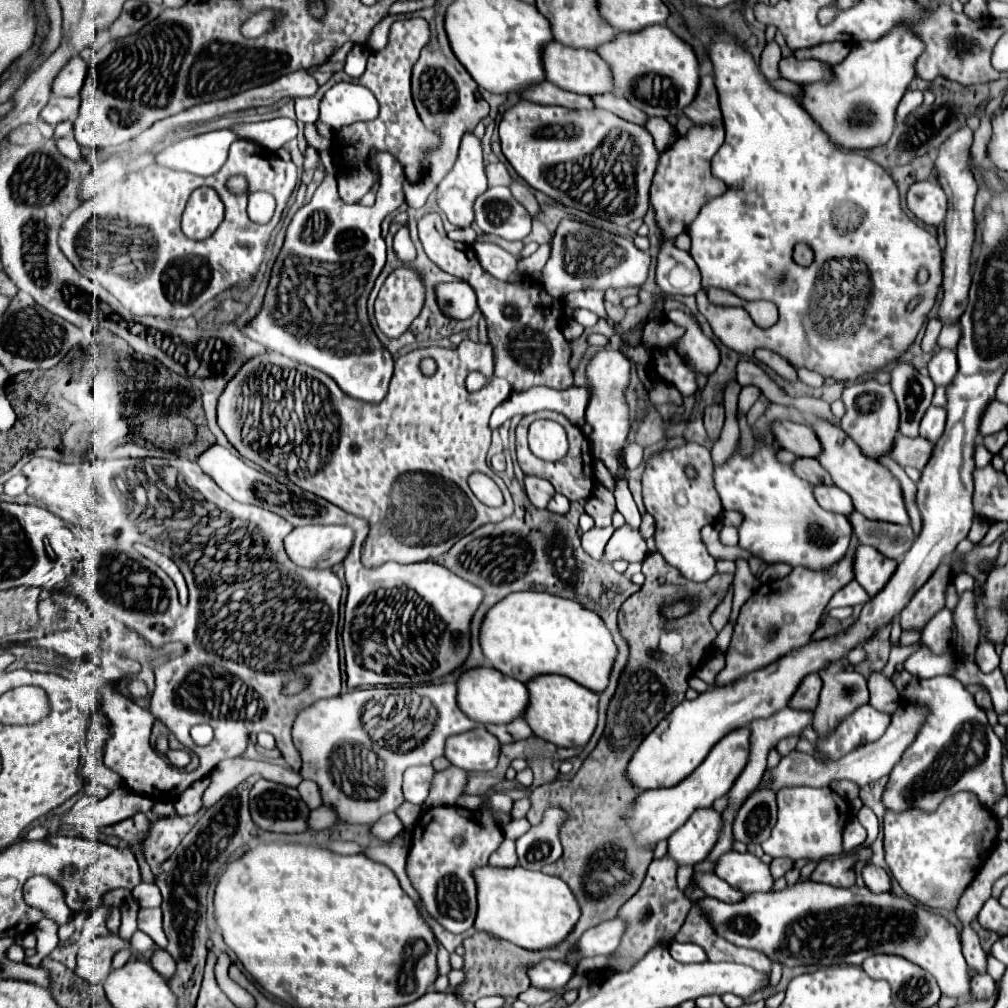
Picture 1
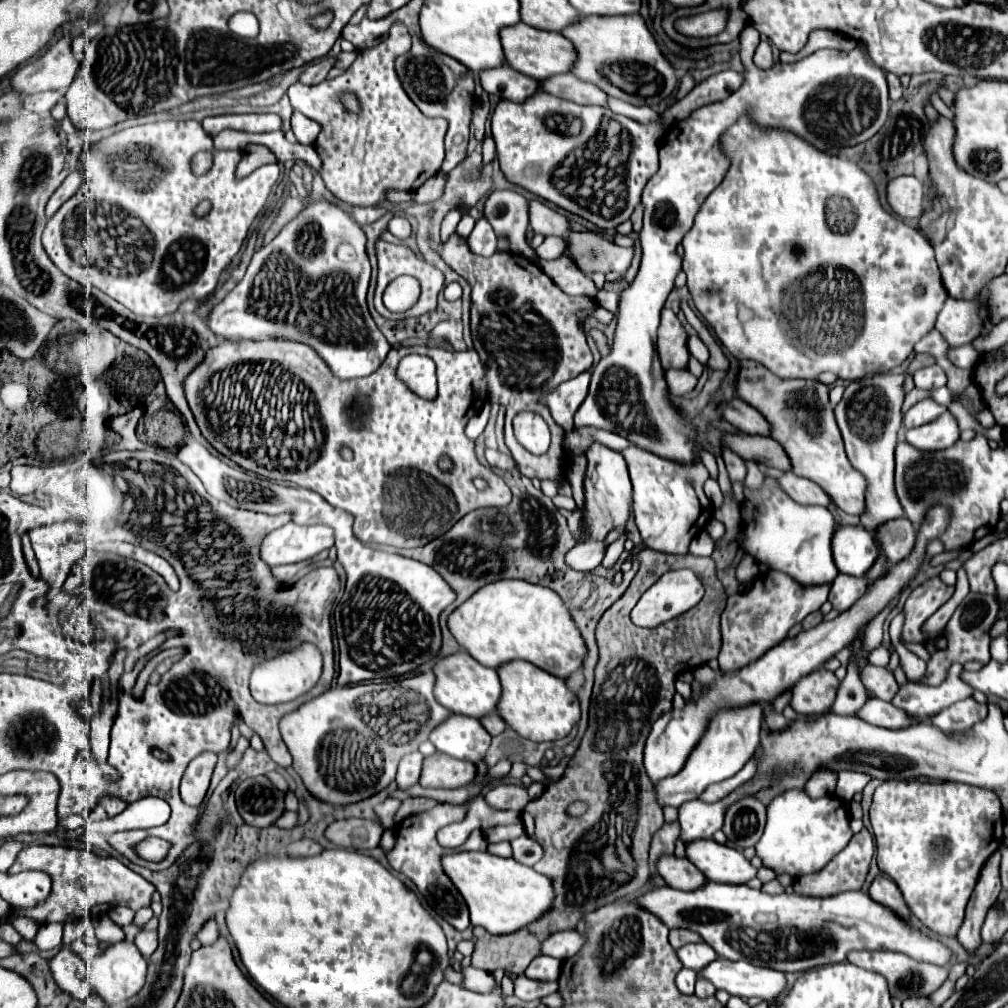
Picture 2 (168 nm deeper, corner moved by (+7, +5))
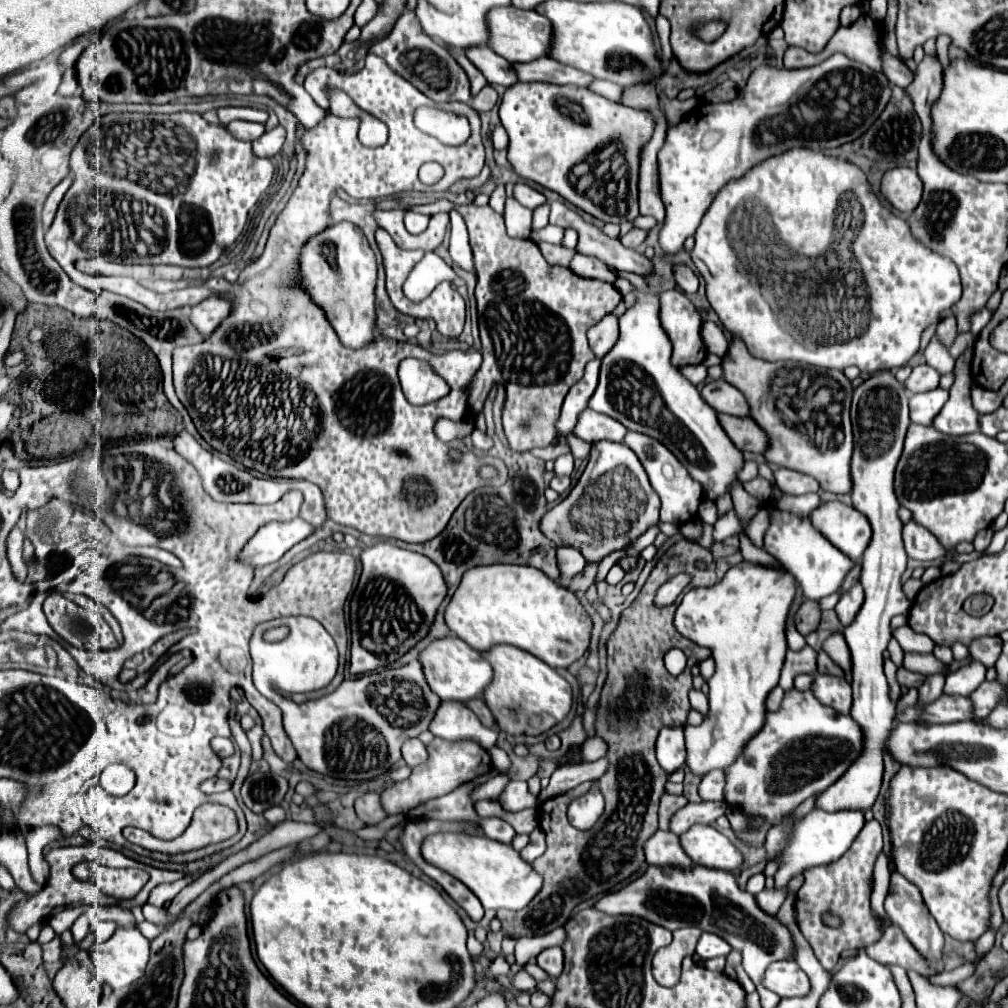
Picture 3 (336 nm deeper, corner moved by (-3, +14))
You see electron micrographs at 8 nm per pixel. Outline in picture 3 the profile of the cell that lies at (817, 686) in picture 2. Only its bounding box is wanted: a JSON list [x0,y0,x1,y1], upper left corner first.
[812,674,852,714]

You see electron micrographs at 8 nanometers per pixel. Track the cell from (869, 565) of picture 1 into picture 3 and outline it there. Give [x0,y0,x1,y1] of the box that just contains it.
[814,502,872,562]

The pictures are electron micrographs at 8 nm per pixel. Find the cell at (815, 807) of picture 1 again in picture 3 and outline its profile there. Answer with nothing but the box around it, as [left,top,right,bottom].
[774,806,864,886]

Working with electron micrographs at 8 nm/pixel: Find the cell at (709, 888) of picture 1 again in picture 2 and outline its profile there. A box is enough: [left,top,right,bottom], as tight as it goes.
[656,853,704,891]

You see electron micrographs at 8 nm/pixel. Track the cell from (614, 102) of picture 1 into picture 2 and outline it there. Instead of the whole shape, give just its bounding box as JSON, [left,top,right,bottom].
[540,73,608,105]

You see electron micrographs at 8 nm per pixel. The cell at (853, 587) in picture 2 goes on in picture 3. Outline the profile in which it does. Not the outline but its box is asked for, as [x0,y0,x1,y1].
[836,580,864,626]

